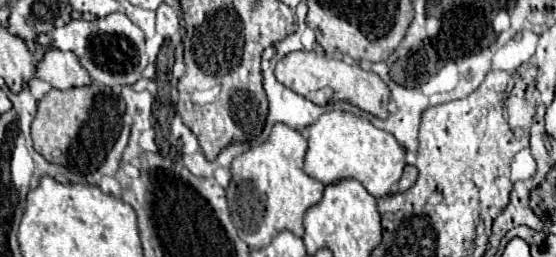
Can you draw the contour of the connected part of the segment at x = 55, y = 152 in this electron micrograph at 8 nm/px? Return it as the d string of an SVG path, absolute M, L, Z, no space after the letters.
M100 83L74 89L50 89L38 103L36 119L32 121L34 149L50 163L66 165L70 173L94 173L110 153L122 129L124 101L112 95L112 89Z

